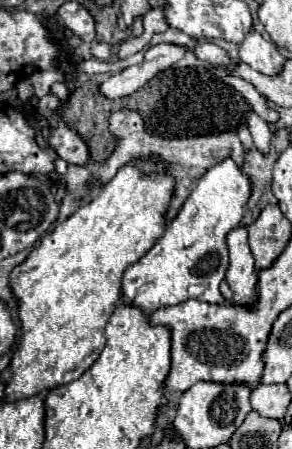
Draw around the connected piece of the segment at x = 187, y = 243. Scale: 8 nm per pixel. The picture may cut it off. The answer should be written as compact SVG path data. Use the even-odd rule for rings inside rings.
M225 158L205 172L195 190L189 194L177 216L169 222L163 238L155 242L155 246L133 266L129 266L123 274L123 302L139 306L145 314L151 314L159 308L173 306L185 302L187 298L197 298L207 304L225 304L227 300L219 292L219 284L225 280L225 272L229 268L229 248L225 246L225 238L229 230L235 230L241 220L245 206L251 198L251 176L239 168L233 158Z

